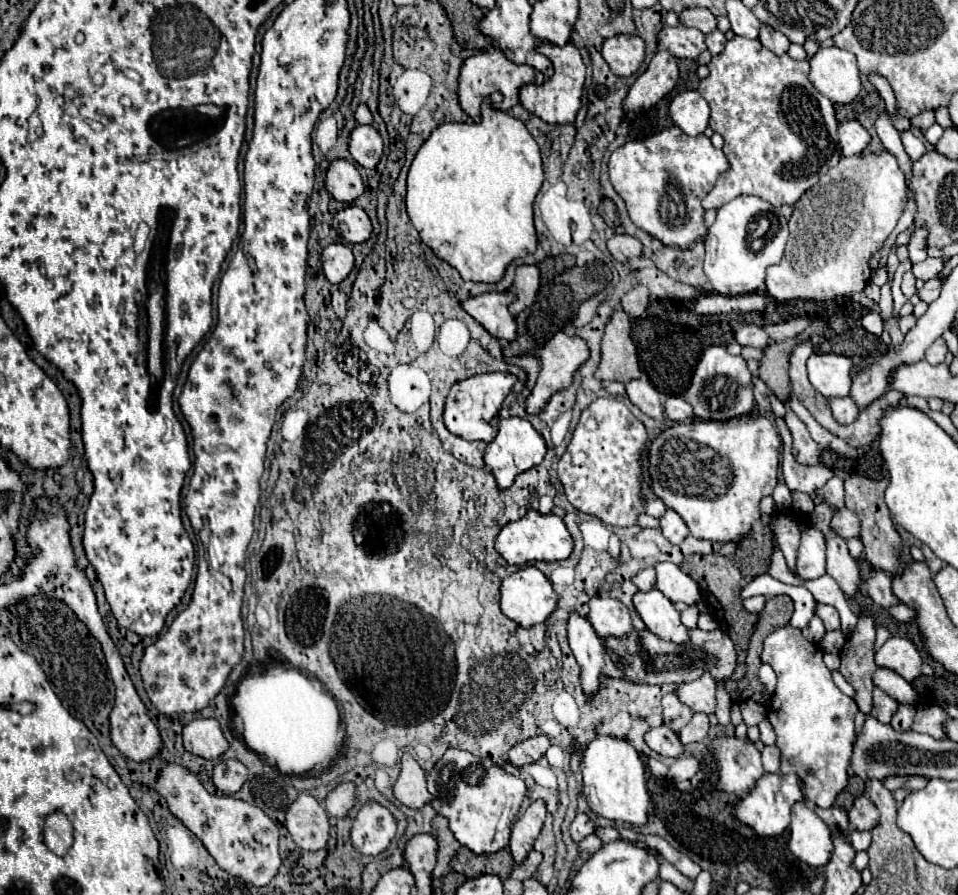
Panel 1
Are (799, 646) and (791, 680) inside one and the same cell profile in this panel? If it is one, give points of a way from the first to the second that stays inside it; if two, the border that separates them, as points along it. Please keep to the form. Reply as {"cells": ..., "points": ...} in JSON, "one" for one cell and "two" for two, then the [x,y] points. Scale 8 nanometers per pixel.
{"cells":"one","points":[[794,663]]}

